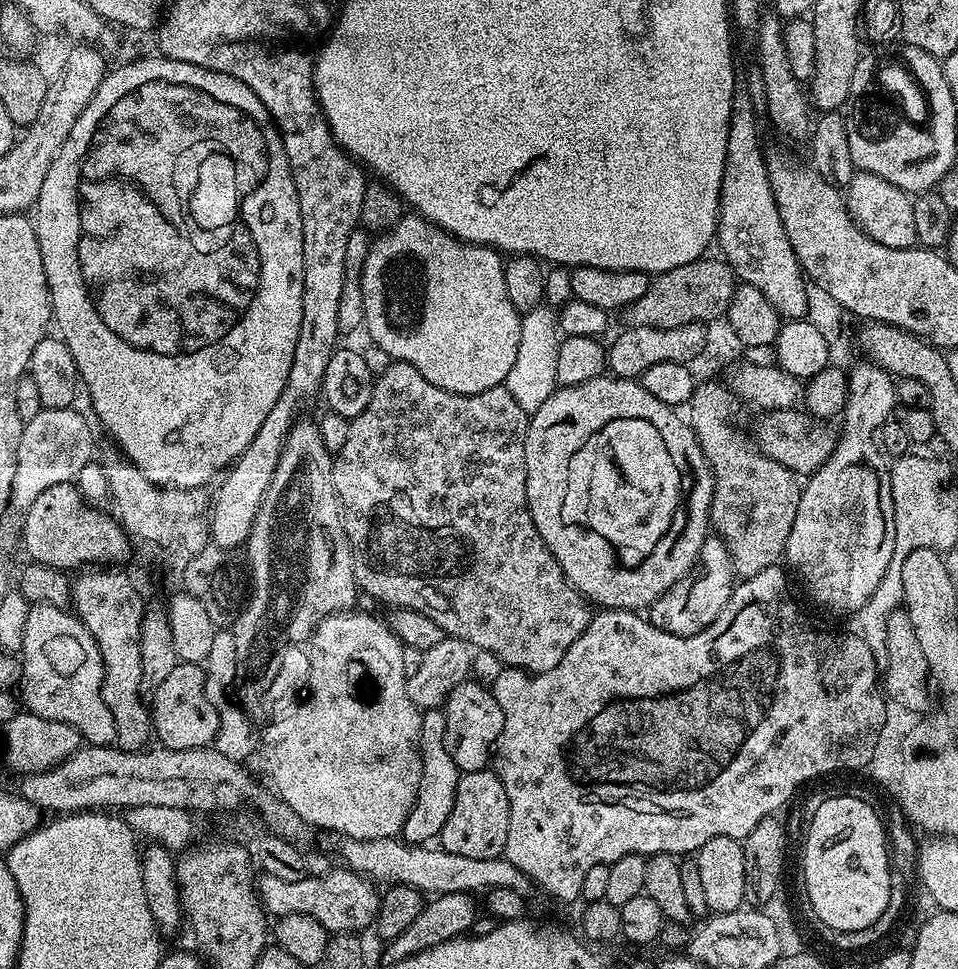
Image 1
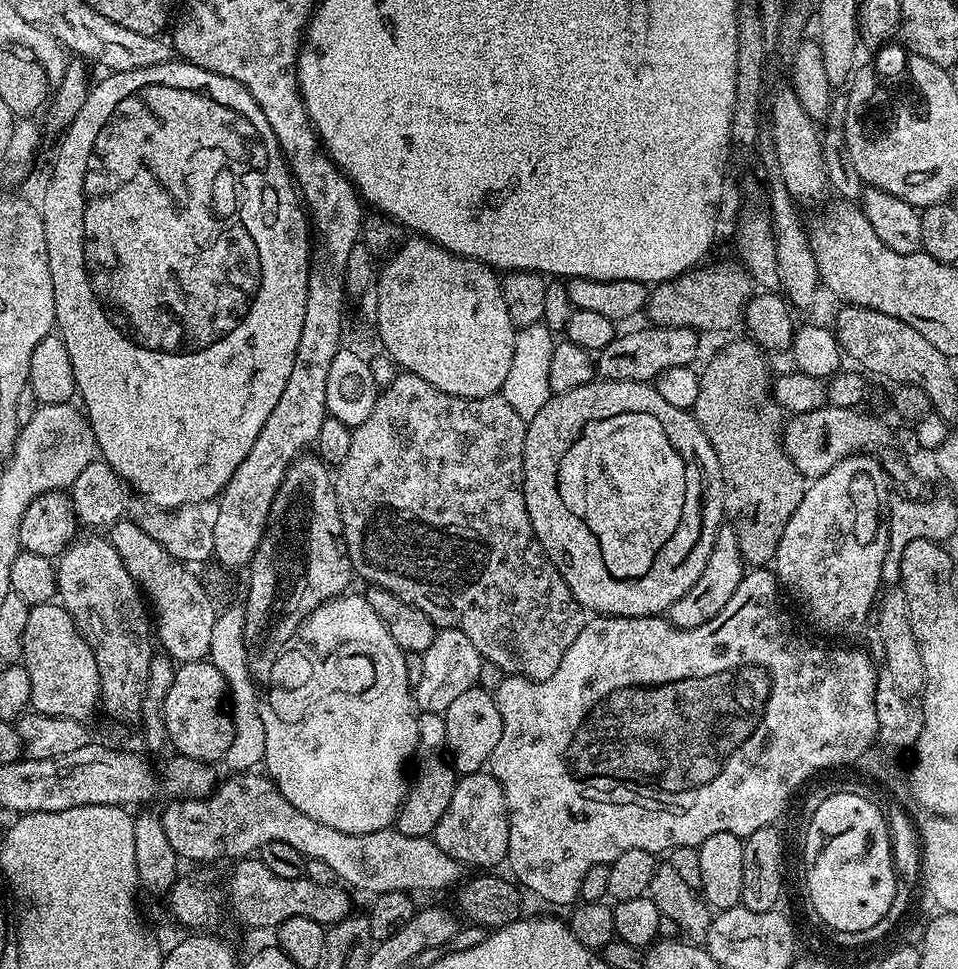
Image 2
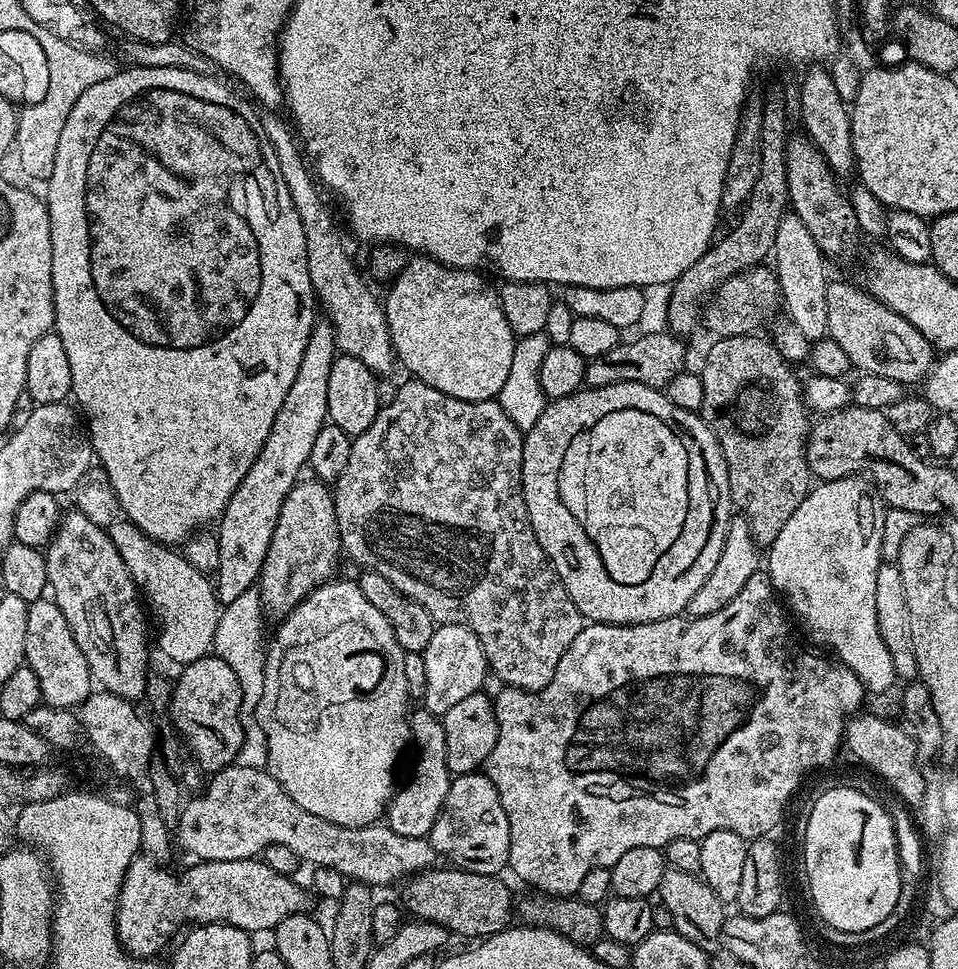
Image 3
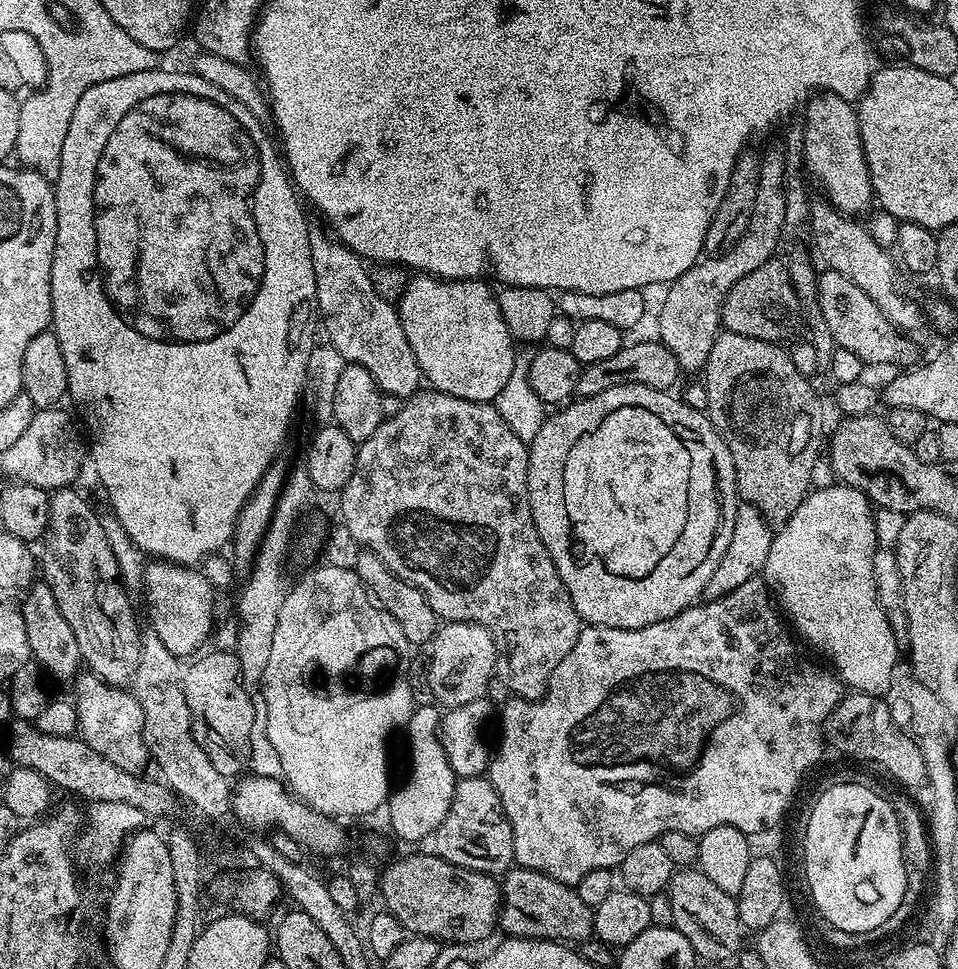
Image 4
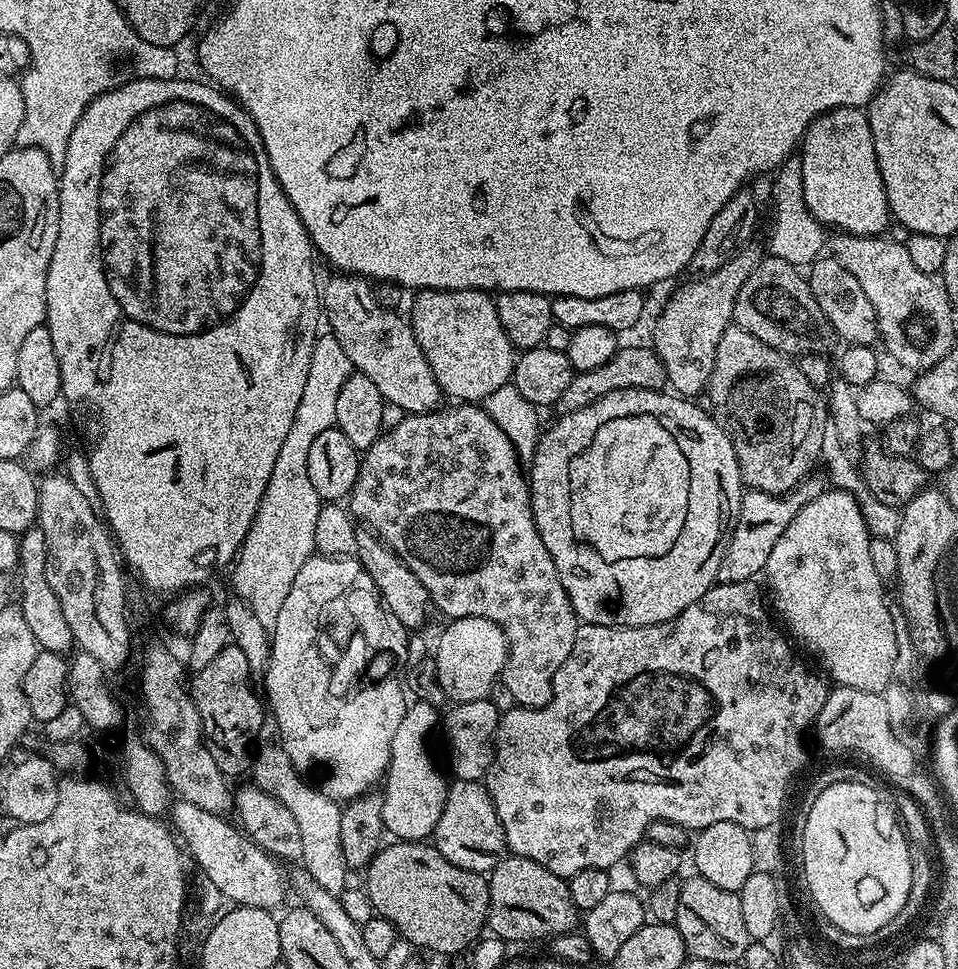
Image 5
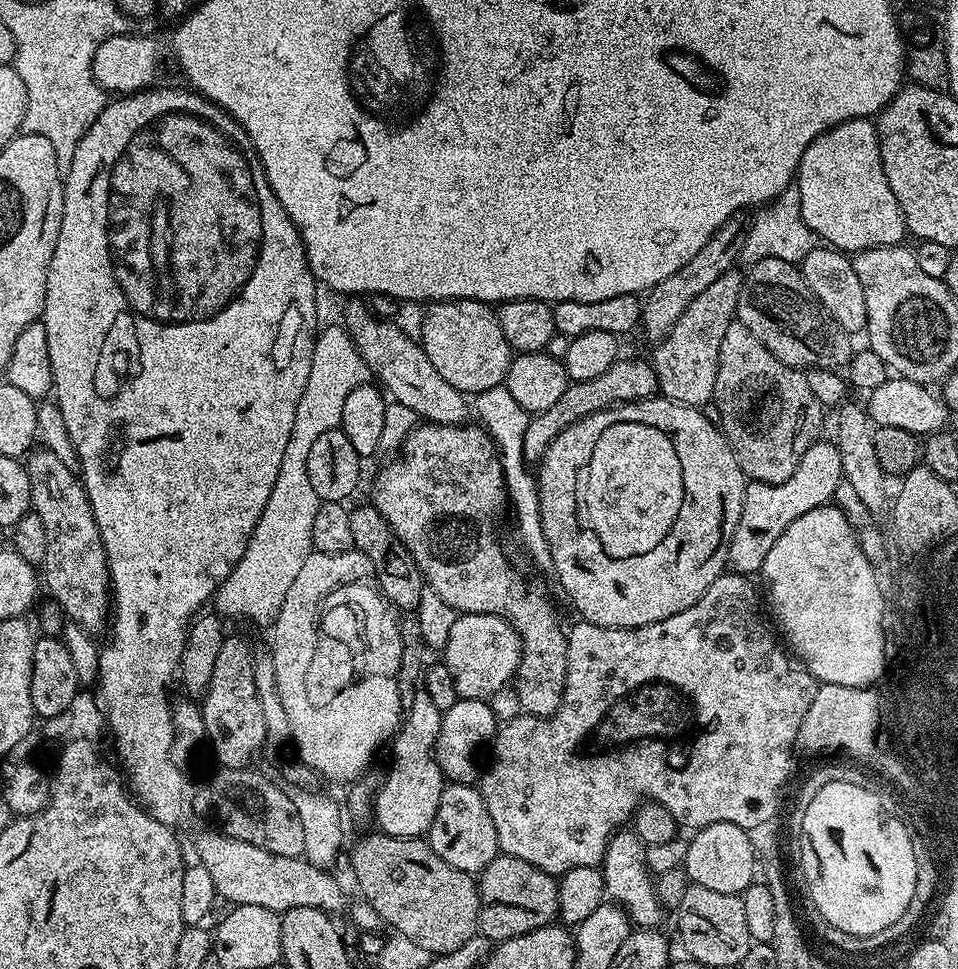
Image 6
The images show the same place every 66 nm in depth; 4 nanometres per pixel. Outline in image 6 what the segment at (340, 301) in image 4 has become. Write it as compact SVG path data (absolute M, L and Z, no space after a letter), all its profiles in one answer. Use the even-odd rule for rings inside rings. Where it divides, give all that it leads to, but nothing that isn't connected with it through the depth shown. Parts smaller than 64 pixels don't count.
M352 298L344 312L343 327L348 329L348 337L354 342L356 353L366 362L369 373L378 381L379 387L395 402L409 406L417 417L434 424L463 424L470 416L467 397L456 387L450 386L438 370L426 358L419 339L407 336L398 323L391 319L381 319L372 312L367 303L359 304Z

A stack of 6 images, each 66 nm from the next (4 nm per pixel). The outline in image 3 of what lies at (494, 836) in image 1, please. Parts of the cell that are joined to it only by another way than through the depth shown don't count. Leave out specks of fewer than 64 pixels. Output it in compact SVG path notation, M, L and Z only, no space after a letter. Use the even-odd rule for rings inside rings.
M480 770L453 775L446 802L434 822L430 839L437 857L444 856L453 869L474 874L497 875L508 868L510 858L510 822L494 790L494 782Z

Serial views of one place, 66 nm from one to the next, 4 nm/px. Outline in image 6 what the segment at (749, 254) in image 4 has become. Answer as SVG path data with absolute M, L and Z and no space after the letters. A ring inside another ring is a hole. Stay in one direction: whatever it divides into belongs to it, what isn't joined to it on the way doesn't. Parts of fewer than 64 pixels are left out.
M736 268L722 274L717 282L706 287L690 302L682 317L655 347L657 350L652 357L652 365L659 382L658 392L663 399L698 409L713 403L718 352L723 335L735 321L738 297L744 289L743 277L743 273Z

